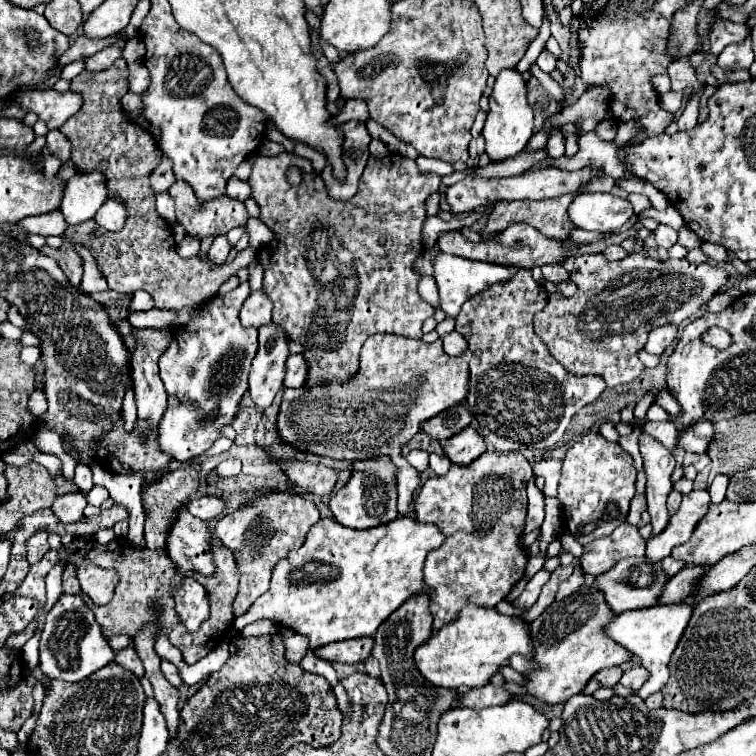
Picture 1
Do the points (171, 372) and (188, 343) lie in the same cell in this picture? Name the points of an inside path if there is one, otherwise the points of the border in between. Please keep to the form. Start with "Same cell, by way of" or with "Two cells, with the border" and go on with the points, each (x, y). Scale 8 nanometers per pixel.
Same cell, by way of (179, 362)

